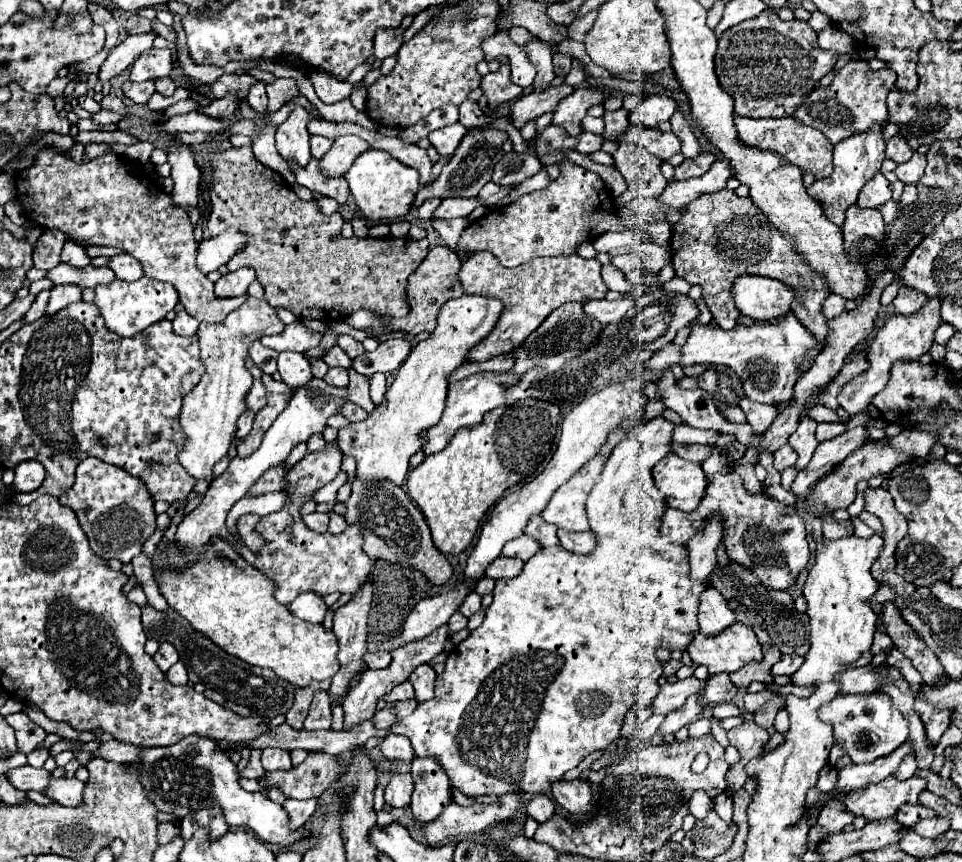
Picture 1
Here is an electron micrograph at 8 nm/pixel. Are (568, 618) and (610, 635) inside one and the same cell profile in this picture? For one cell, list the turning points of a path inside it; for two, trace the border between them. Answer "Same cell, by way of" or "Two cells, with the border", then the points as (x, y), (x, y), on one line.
Same cell, by way of (585, 630), (610, 636)

